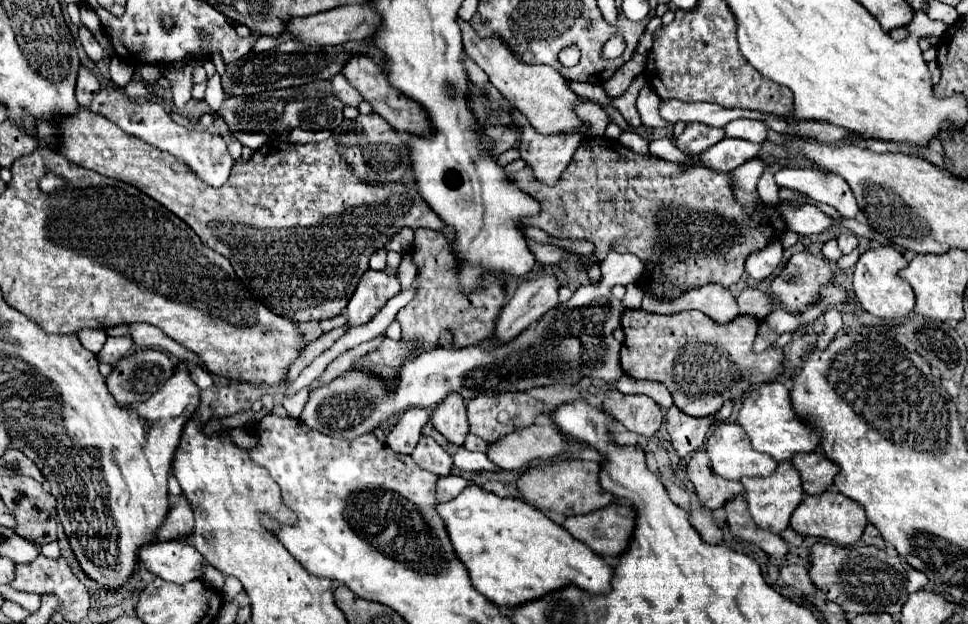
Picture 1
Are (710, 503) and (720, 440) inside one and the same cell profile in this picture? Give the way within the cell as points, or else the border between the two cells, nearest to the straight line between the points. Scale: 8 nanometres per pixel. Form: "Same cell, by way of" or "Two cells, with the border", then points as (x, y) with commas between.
Two cells, with the border (703, 447), (707, 450), (713, 471), (717, 475), (720, 475), (721, 477), (723, 477), (723, 479), (740, 481)

